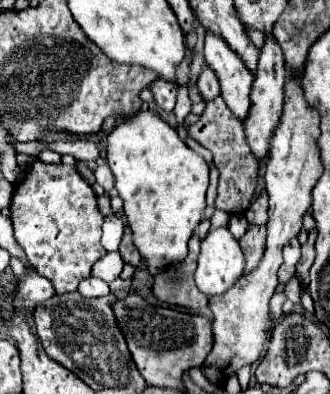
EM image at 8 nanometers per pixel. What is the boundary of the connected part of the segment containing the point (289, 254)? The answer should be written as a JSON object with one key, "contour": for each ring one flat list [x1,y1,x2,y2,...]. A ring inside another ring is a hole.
{"contour":[[293,239,293,241,289,243,289,247,283,249,283,265,281,265,281,269,279,269,281,283,287,283,287,281,293,277,299,259,301,259,301,245,299,245,297,239]]}

